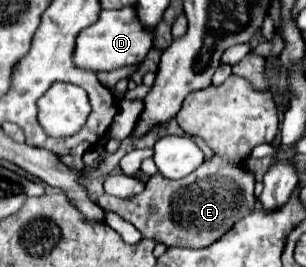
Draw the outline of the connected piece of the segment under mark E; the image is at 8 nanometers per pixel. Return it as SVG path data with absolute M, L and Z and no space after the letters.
M228 76L222 86L190 92L176 114L176 122L186 134L204 138L216 156L182 180L152 176L144 192L130 200L100 196L96 202L100 208L112 210L134 224L144 238L166 246L204 248L226 234L234 222L252 212L256 202L254 176L240 166L240 160L246 160L254 146L274 140L280 124L278 110L270 92L256 92L246 78Z

